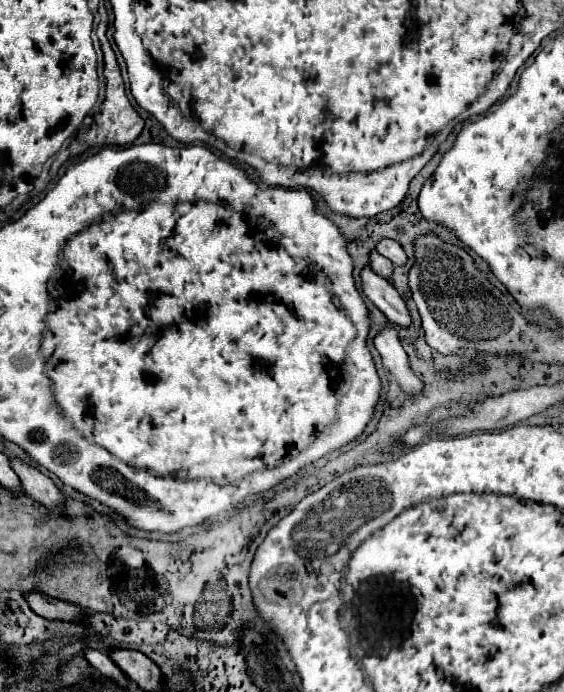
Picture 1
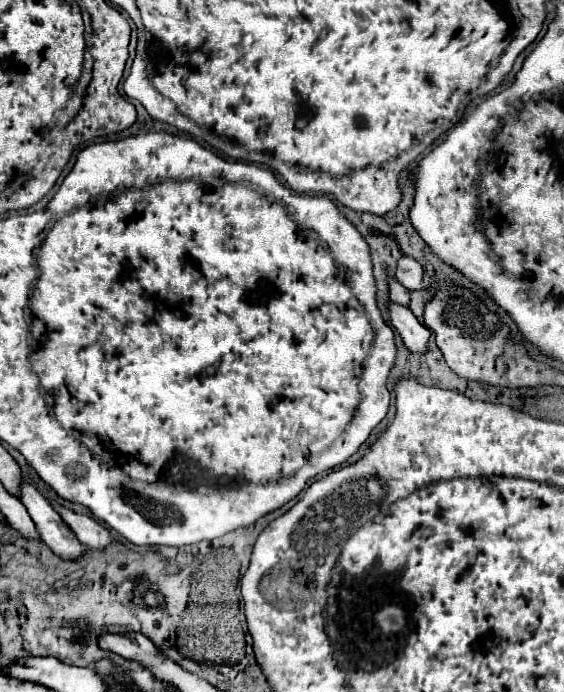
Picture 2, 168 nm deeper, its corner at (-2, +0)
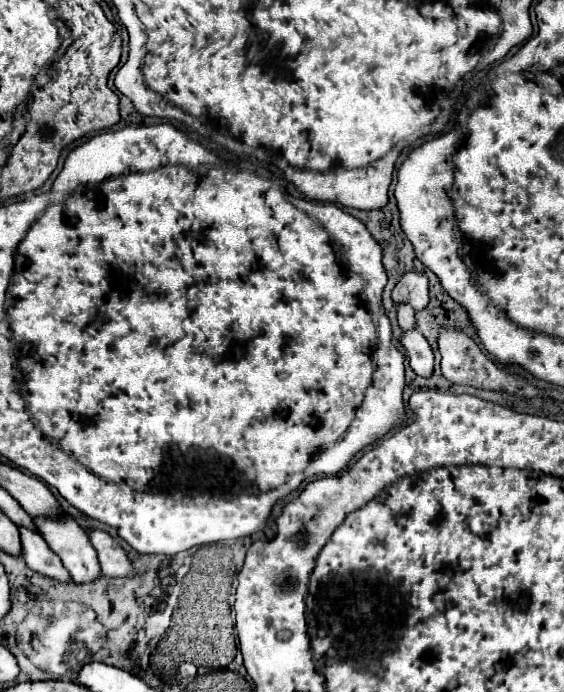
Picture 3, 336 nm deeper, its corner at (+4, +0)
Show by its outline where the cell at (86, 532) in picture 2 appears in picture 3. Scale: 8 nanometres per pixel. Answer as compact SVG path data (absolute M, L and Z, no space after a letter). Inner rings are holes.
M92 530L88 532L88 536L90 536L92 546L98 552L98 560L100 560L104 576L108 578L134 578L136 576L134 564L130 562L128 554L116 540L112 540L108 532Z

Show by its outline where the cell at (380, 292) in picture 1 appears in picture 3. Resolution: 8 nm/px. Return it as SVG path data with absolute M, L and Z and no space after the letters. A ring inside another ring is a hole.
M416 328L412 332L404 332L402 346L408 352L410 368L418 376L424 376L424 378L432 376L432 370L434 370L434 352L432 352L428 340Z

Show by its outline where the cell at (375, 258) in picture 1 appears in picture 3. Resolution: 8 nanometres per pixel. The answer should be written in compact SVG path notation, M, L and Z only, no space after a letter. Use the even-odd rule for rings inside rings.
M404 304L404 308L398 308L398 324L400 324L402 330L412 330L416 326L414 312L406 304Z

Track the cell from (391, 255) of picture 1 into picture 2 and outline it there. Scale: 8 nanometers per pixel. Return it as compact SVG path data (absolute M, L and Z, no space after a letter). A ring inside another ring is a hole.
M402 256L398 260L398 268L396 268L396 280L406 286L408 290L418 290L422 288L422 266L418 264L418 260L410 258L410 256Z

